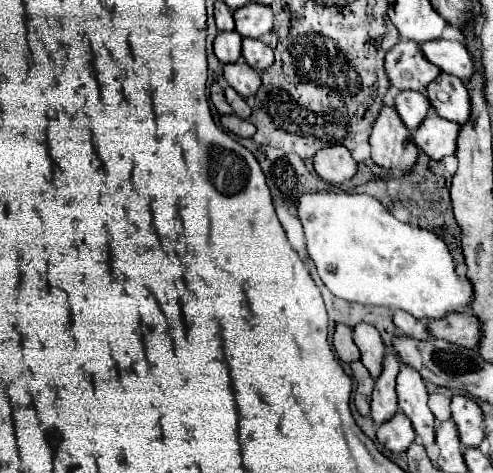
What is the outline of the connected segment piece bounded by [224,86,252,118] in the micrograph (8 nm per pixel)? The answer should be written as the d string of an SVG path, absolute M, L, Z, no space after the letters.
M224 86L224 94L226 94L226 100L232 106L232 110L234 110L236 116L240 116L240 118L248 118L250 116L250 112L252 112L250 106L246 104L246 100L242 96L238 96L238 92L234 88Z

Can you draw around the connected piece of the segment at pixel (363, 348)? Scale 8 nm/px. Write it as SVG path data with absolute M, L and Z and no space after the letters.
M356 324L354 326L354 342L362 354L362 364L368 368L372 378L378 378L382 370L382 358L384 358L384 344L378 334L378 330L370 324Z

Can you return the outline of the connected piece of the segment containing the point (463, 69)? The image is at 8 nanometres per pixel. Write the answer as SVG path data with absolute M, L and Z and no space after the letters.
M430 40L430 42L422 42L420 50L428 62L438 66L442 72L458 76L464 82L474 72L474 62L462 42Z

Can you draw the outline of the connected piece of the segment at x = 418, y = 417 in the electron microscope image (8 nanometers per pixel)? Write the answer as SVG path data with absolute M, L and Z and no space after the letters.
M400 366L396 378L396 392L398 408L410 418L418 442L422 446L430 446L434 442L434 416L428 408L428 390L424 386L424 380L416 370L412 370L412 366Z

